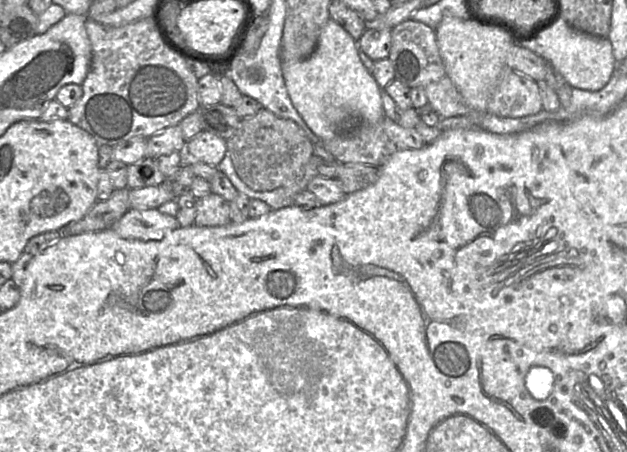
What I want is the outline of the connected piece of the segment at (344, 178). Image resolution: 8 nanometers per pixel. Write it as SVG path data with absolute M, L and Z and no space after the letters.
M345 163L337 164L337 179L345 195L364 189L379 177L379 166Z

